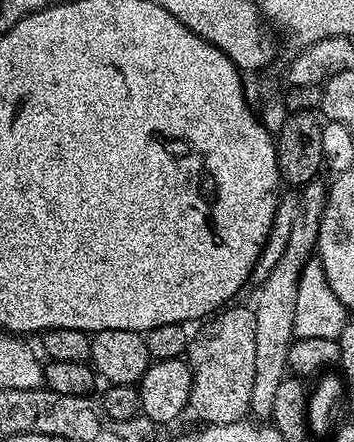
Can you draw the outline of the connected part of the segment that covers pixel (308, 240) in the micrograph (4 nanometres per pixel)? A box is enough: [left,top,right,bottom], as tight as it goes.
[249,180,329,420]

